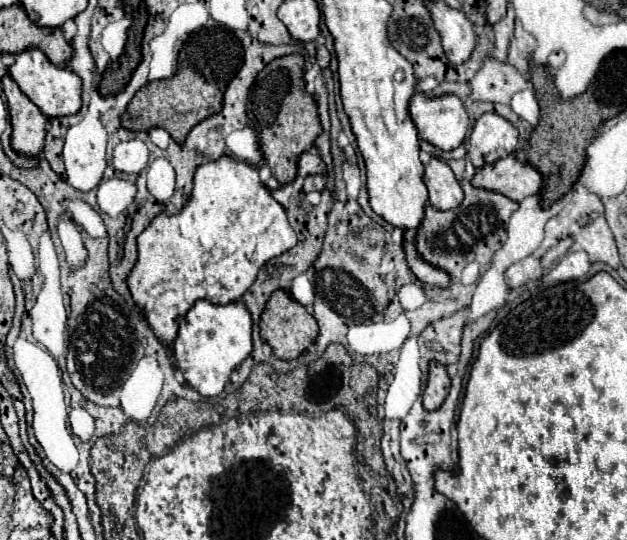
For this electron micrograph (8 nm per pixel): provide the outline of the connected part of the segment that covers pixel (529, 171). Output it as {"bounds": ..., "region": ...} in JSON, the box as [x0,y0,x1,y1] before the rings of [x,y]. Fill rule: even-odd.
{"bounds":[472,155,542,201],"region":[[[508,155],[492,165],[478,169],[472,183],[476,187],[502,193],[512,201],[522,201],[540,193],[542,175],[530,163],[522,163],[516,159],[516,155]]]}

